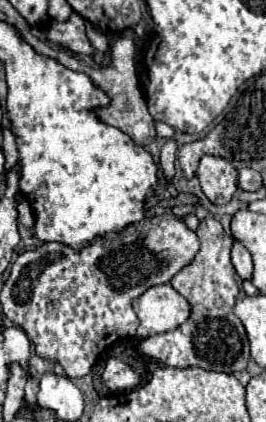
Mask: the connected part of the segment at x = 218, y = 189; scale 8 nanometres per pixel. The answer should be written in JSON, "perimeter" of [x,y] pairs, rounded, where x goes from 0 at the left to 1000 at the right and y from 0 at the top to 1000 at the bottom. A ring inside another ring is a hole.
{"perimeter":[[[767,367],[752,377],[737,419],[752,424],[767,462],[805,486],[857,486],[895,448],[895,405],[865,382],[835,372]]]}

